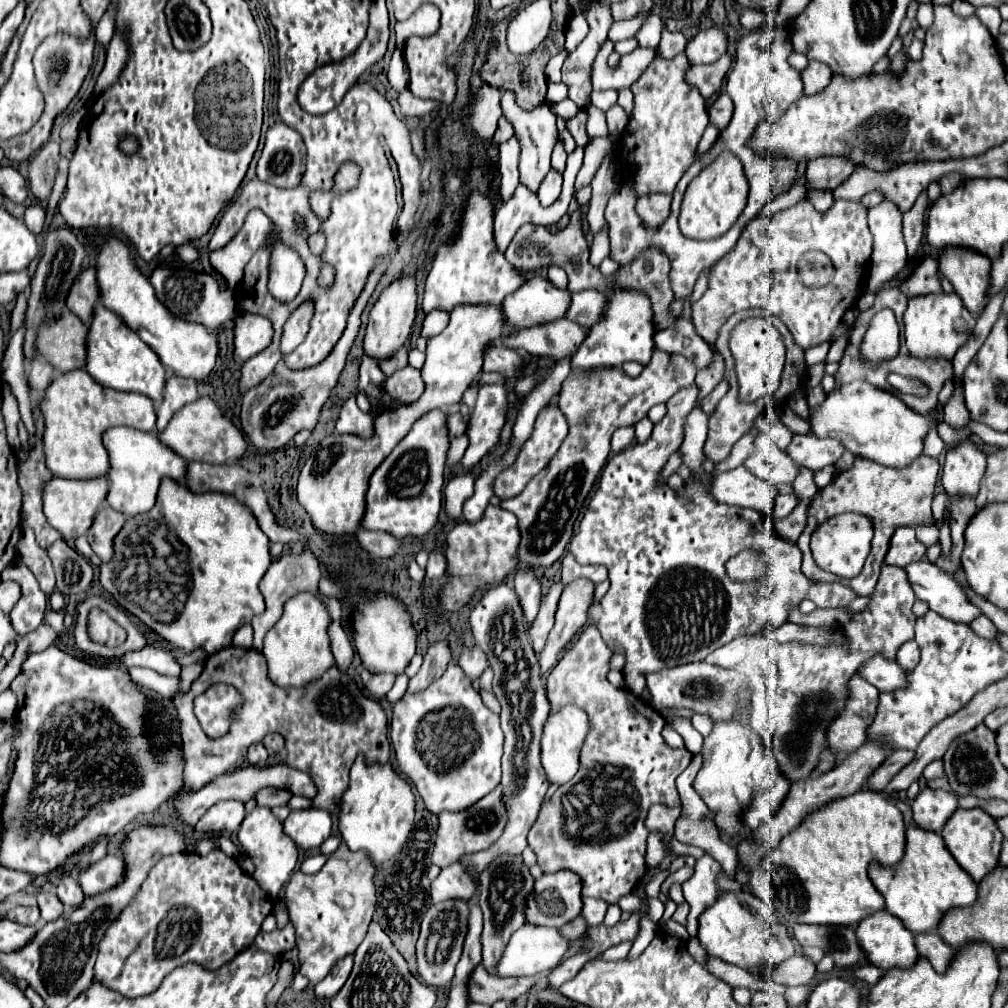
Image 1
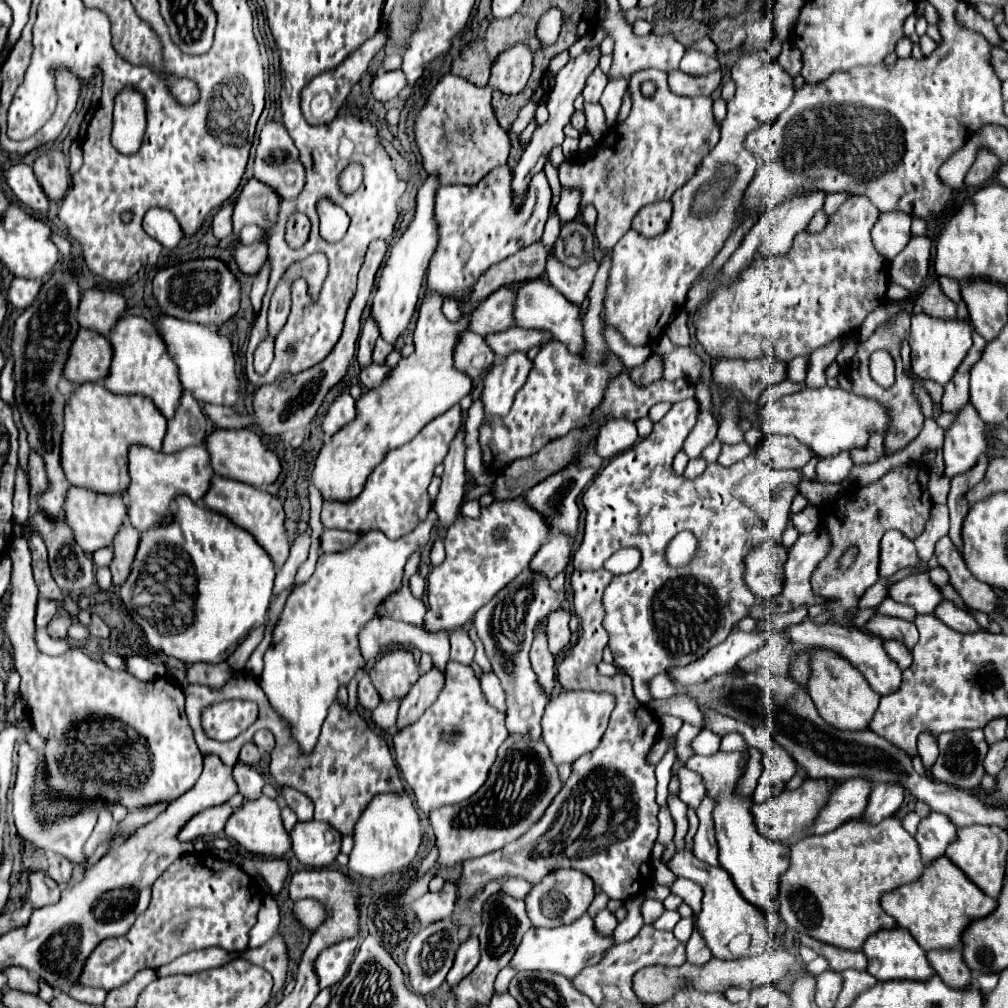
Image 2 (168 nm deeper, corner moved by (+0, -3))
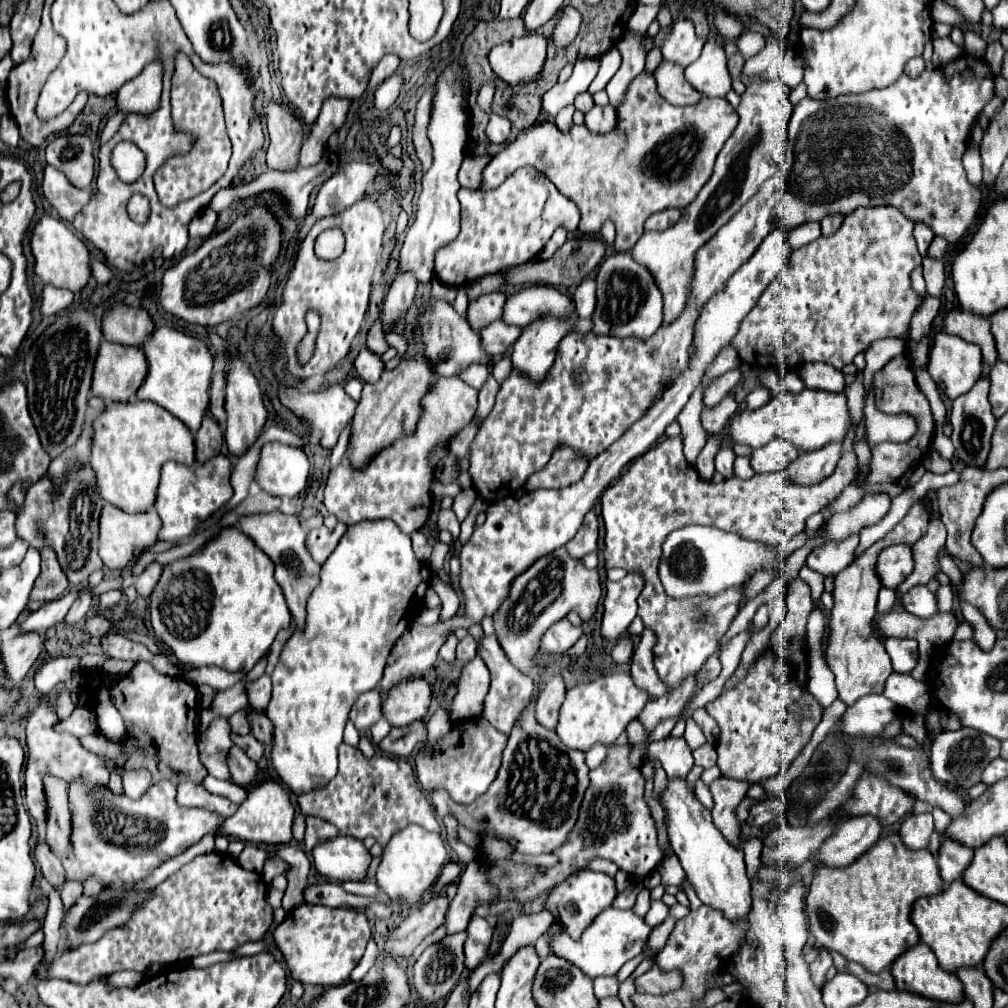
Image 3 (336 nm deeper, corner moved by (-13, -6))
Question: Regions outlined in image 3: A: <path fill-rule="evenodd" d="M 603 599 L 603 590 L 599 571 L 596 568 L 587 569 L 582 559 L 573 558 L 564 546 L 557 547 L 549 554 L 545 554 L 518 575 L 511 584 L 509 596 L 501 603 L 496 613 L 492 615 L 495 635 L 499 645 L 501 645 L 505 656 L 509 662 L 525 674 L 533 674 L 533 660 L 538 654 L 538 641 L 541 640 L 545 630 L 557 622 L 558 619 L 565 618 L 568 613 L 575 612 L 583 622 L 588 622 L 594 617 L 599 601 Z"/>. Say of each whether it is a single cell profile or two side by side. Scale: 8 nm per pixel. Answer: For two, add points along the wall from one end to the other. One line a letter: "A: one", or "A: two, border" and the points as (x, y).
A: one

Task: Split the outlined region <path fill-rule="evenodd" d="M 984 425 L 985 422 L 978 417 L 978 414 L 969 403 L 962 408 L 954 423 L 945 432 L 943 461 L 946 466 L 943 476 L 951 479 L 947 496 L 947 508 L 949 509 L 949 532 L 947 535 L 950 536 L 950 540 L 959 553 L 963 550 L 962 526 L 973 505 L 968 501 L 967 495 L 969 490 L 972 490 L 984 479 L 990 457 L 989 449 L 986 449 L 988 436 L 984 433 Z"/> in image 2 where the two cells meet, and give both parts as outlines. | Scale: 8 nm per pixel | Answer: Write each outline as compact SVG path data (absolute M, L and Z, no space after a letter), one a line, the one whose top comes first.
M970 403L962 408L945 432L943 461L946 466L943 476L952 479L979 465L980 457L989 450L986 449L988 436L984 433L984 425Z
M985 452L980 457L979 465L975 469L968 470L968 473L960 474L951 479L951 485L947 496L947 508L949 509L949 532L950 540L958 552L963 550L962 526L966 515L973 503L967 499L969 490L977 486L984 479L990 454Z

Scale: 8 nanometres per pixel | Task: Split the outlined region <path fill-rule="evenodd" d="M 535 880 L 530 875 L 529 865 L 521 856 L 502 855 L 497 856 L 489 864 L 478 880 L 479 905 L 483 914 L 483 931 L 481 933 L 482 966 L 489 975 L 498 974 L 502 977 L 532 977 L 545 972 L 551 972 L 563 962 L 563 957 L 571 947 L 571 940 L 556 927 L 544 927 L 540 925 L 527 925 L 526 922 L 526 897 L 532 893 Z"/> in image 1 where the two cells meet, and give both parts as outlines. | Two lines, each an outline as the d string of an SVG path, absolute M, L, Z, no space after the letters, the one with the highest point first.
M497 856L478 880L479 905L483 914L481 933L482 966L489 975L496 974L497 964L512 934L524 927L526 922L526 897L532 893L535 880L530 875L529 865L521 856Z
M526 924L510 937L508 946L497 964L496 974L502 977L532 977L551 972L561 965L561 962L564 961L563 957L570 947L571 940L562 935L556 927Z

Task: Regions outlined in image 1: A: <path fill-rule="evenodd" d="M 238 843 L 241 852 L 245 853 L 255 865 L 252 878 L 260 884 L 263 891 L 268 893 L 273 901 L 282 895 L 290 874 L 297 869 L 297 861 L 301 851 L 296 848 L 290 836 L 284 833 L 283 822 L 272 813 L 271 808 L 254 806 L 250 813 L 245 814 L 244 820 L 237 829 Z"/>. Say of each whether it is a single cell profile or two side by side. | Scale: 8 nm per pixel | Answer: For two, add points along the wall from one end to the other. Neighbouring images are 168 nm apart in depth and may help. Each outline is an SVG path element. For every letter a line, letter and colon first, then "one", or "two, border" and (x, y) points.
A: one

